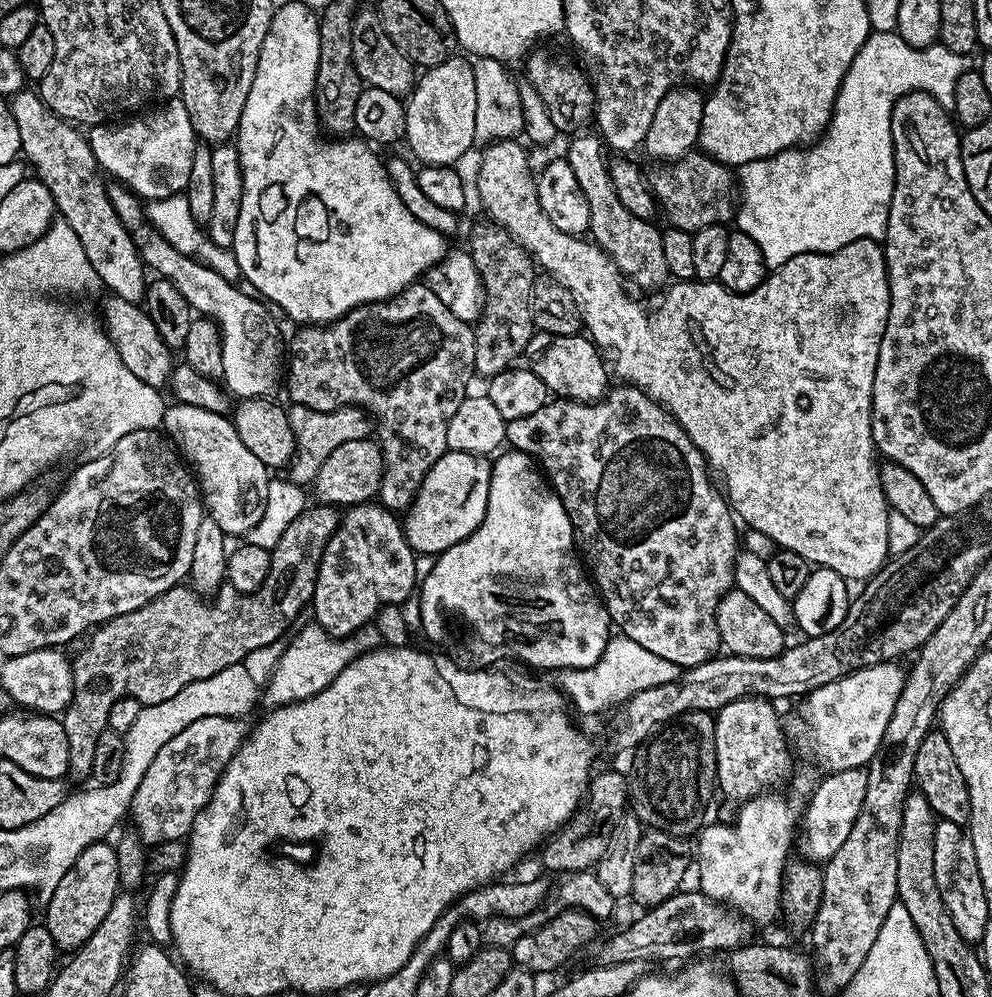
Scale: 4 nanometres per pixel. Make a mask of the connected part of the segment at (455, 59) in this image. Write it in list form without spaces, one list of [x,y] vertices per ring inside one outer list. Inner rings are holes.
[[[454,54],[446,62],[425,69],[409,93],[405,103],[407,116],[404,140],[423,165],[457,165],[457,161],[477,141],[474,65],[466,59],[463,55]]]

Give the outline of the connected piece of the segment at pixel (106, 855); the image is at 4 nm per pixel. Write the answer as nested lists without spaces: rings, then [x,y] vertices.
[[[108,842],[86,846],[86,850],[78,854],[74,866],[62,874],[58,886],[51,888],[48,913],[42,917],[42,923],[50,930],[57,949],[75,950],[82,947],[86,938],[98,930],[102,918],[106,918],[110,906],[114,906],[121,892],[115,847]]]

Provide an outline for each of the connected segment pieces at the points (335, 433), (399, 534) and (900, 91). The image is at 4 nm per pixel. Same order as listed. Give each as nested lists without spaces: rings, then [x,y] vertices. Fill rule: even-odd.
[[[292,404],[287,409],[290,430],[294,434],[296,450],[292,454],[292,459],[286,469],[287,479],[301,486],[308,486],[313,483],[322,470],[322,462],[338,450],[346,442],[358,442],[367,440],[373,435],[374,424],[367,412],[362,408],[339,408],[333,412],[315,412],[301,404]]]
[[[379,502],[351,505],[341,515],[338,530],[330,538],[318,566],[318,578],[310,605],[315,623],[331,636],[343,638],[353,636],[361,628],[371,625],[376,619],[376,612],[387,604],[403,605],[408,595],[415,593],[418,583],[415,576],[417,553],[412,551],[404,536],[404,526],[399,515]]]
[[[876,34],[869,35],[866,42],[854,54],[846,78],[836,95],[834,110],[824,135],[811,146],[797,146],[786,152],[779,152],[765,160],[755,160],[738,168],[738,211],[734,224],[762,250],[762,258],[769,270],[781,268],[790,258],[807,252],[837,252],[842,246],[859,240],[883,241],[884,231],[890,214],[890,198],[894,194],[896,164],[890,158],[884,160],[832,160],[832,156],[872,156],[885,151],[886,138],[892,135],[892,111],[909,92],[926,92],[933,86],[932,68],[928,64],[944,64],[944,76],[949,84],[944,96],[951,98],[955,84],[962,74],[969,71],[969,57],[954,54],[939,46],[922,49],[907,44],[899,34],[892,34],[889,40],[879,40]]]

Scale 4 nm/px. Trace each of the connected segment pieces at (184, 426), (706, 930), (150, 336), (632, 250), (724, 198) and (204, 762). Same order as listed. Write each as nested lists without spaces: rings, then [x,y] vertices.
[[[172,402],[164,409],[162,428],[182,453],[183,459],[194,469],[207,515],[222,526],[225,536],[247,537],[248,531],[263,520],[270,469],[246,450],[228,416]]]
[[[690,888],[676,892],[658,906],[645,909],[629,928],[616,932],[609,938],[599,958],[605,964],[630,963],[632,961],[649,962],[648,960],[688,960],[699,952],[720,952],[723,948],[735,950],[745,943],[745,919],[735,911],[706,895],[704,892]]]
[[[109,295],[107,299],[102,327],[107,339],[111,340],[118,350],[122,362],[126,362],[126,370],[130,370],[134,378],[143,382],[144,387],[163,389],[172,379],[173,349],[168,348],[166,342],[162,342],[162,334],[158,334],[154,322],[150,322],[147,312],[140,304],[131,304],[114,295]]]
[[[576,134],[569,139],[572,141],[568,144],[566,159],[570,170],[574,170],[578,178],[578,186],[582,186],[582,194],[586,194],[586,206],[590,206],[588,232],[591,239],[612,257],[625,281],[632,283],[633,280],[640,288],[663,289],[669,283],[670,277],[666,254],[662,251],[661,229],[655,228],[657,225],[653,221],[638,218],[630,214],[626,206],[622,206],[614,190],[609,161],[604,161],[605,145],[599,135],[584,135],[588,134]]]
[[[693,150],[682,157],[681,160],[673,160],[663,166],[656,166],[650,172],[650,187],[656,195],[656,203],[662,216],[668,219],[667,223],[674,228],[681,228],[693,233],[702,230],[706,226],[715,224],[727,225],[734,216],[734,172],[729,165],[715,160],[713,156],[707,156],[704,152]]]
[[[235,716],[199,718],[186,729],[179,731],[162,750],[158,751],[154,762],[147,767],[146,774],[143,775],[142,782],[138,785],[130,809],[130,820],[136,823],[133,824],[135,831],[140,833],[140,839],[145,845],[169,844],[175,840],[183,841],[187,837],[198,814],[210,802],[216,784],[226,770],[230,758],[234,758],[234,754],[244,742],[244,737],[250,731],[249,725],[246,726],[243,723],[245,723],[243,719]]]

